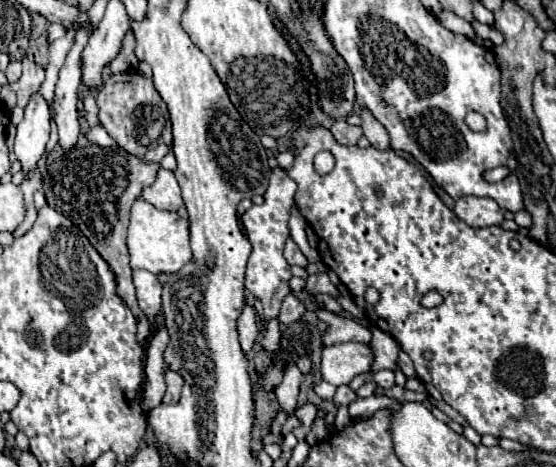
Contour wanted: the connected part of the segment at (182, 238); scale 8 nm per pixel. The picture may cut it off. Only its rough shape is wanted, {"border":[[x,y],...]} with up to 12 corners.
{"border":[[137,199],[131,269],[175,273],[191,261],[189,221]]}

